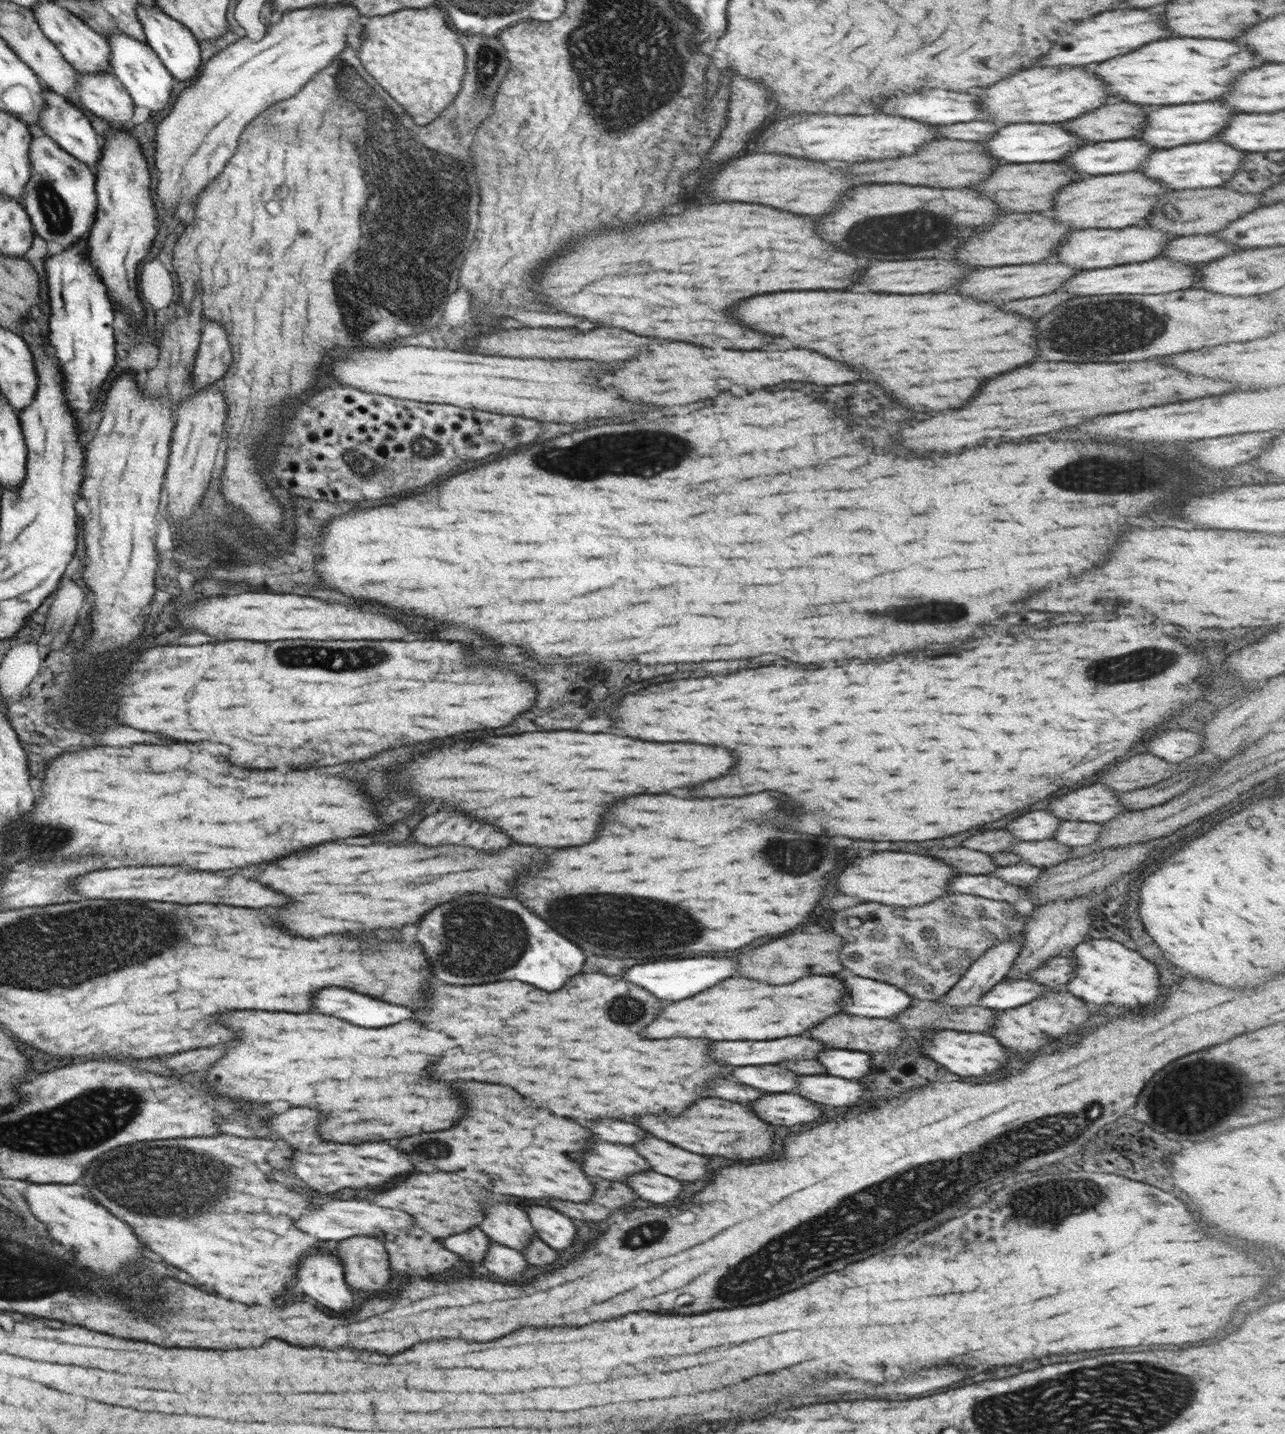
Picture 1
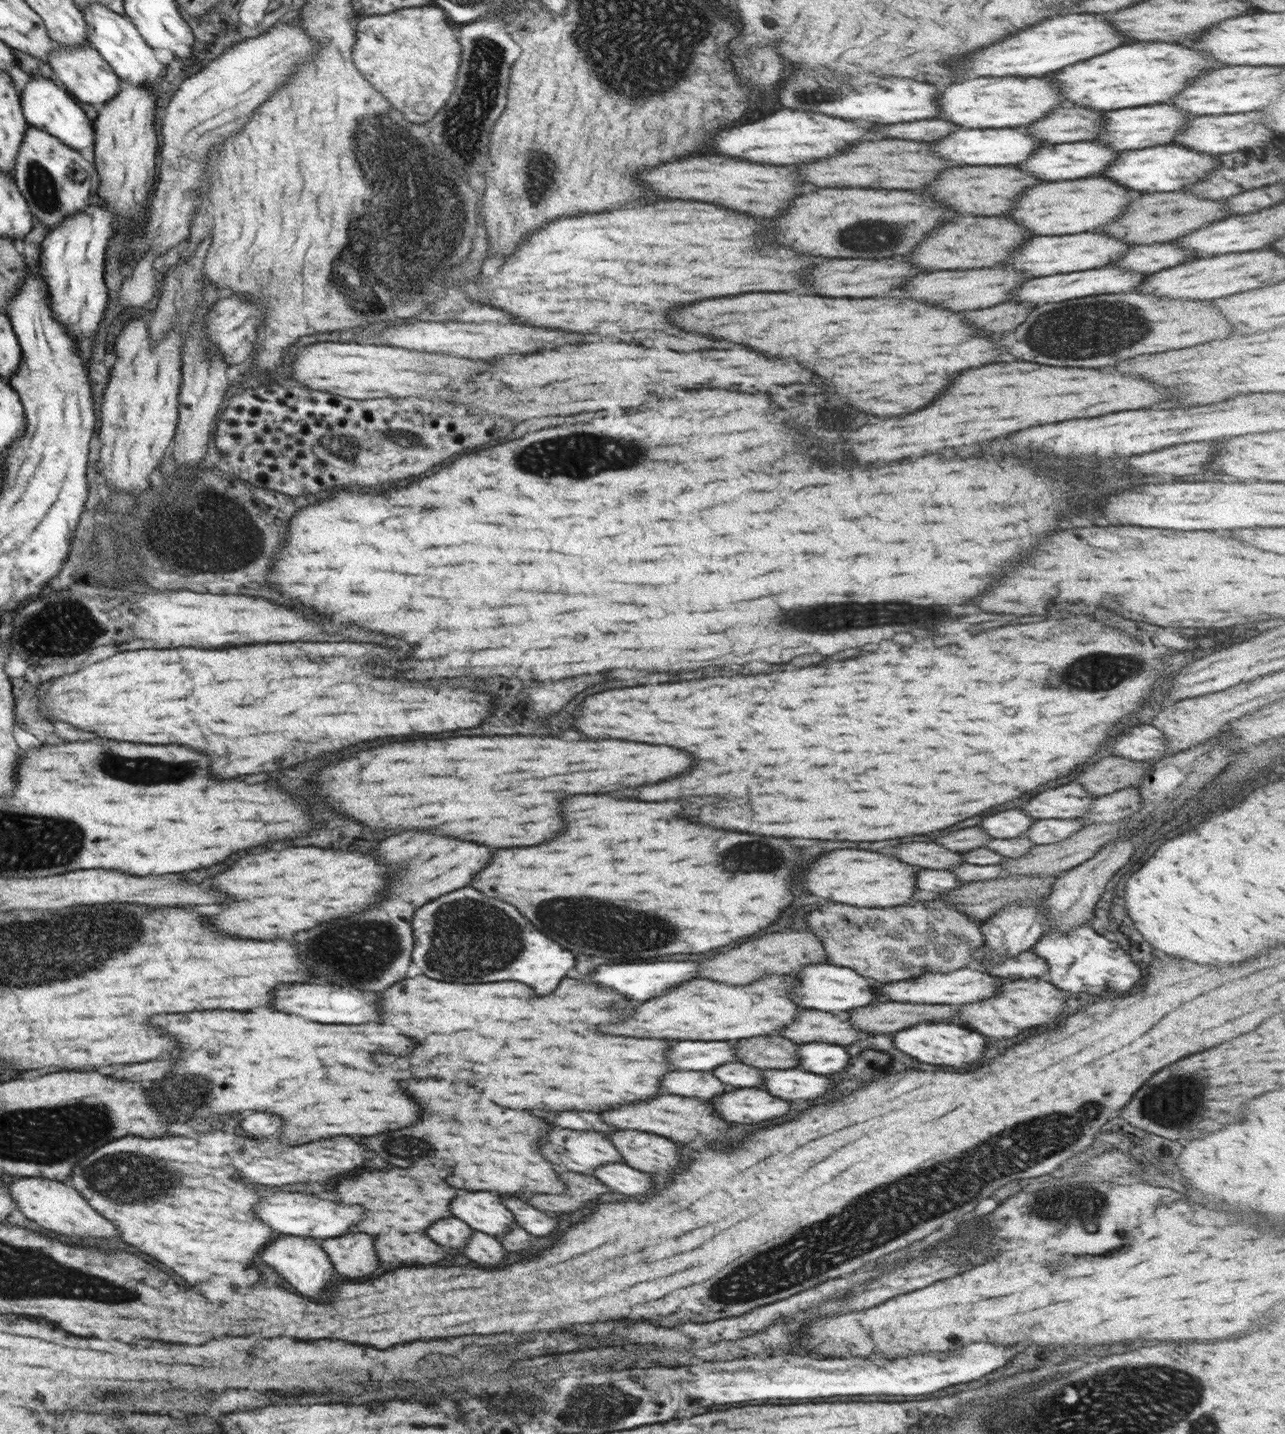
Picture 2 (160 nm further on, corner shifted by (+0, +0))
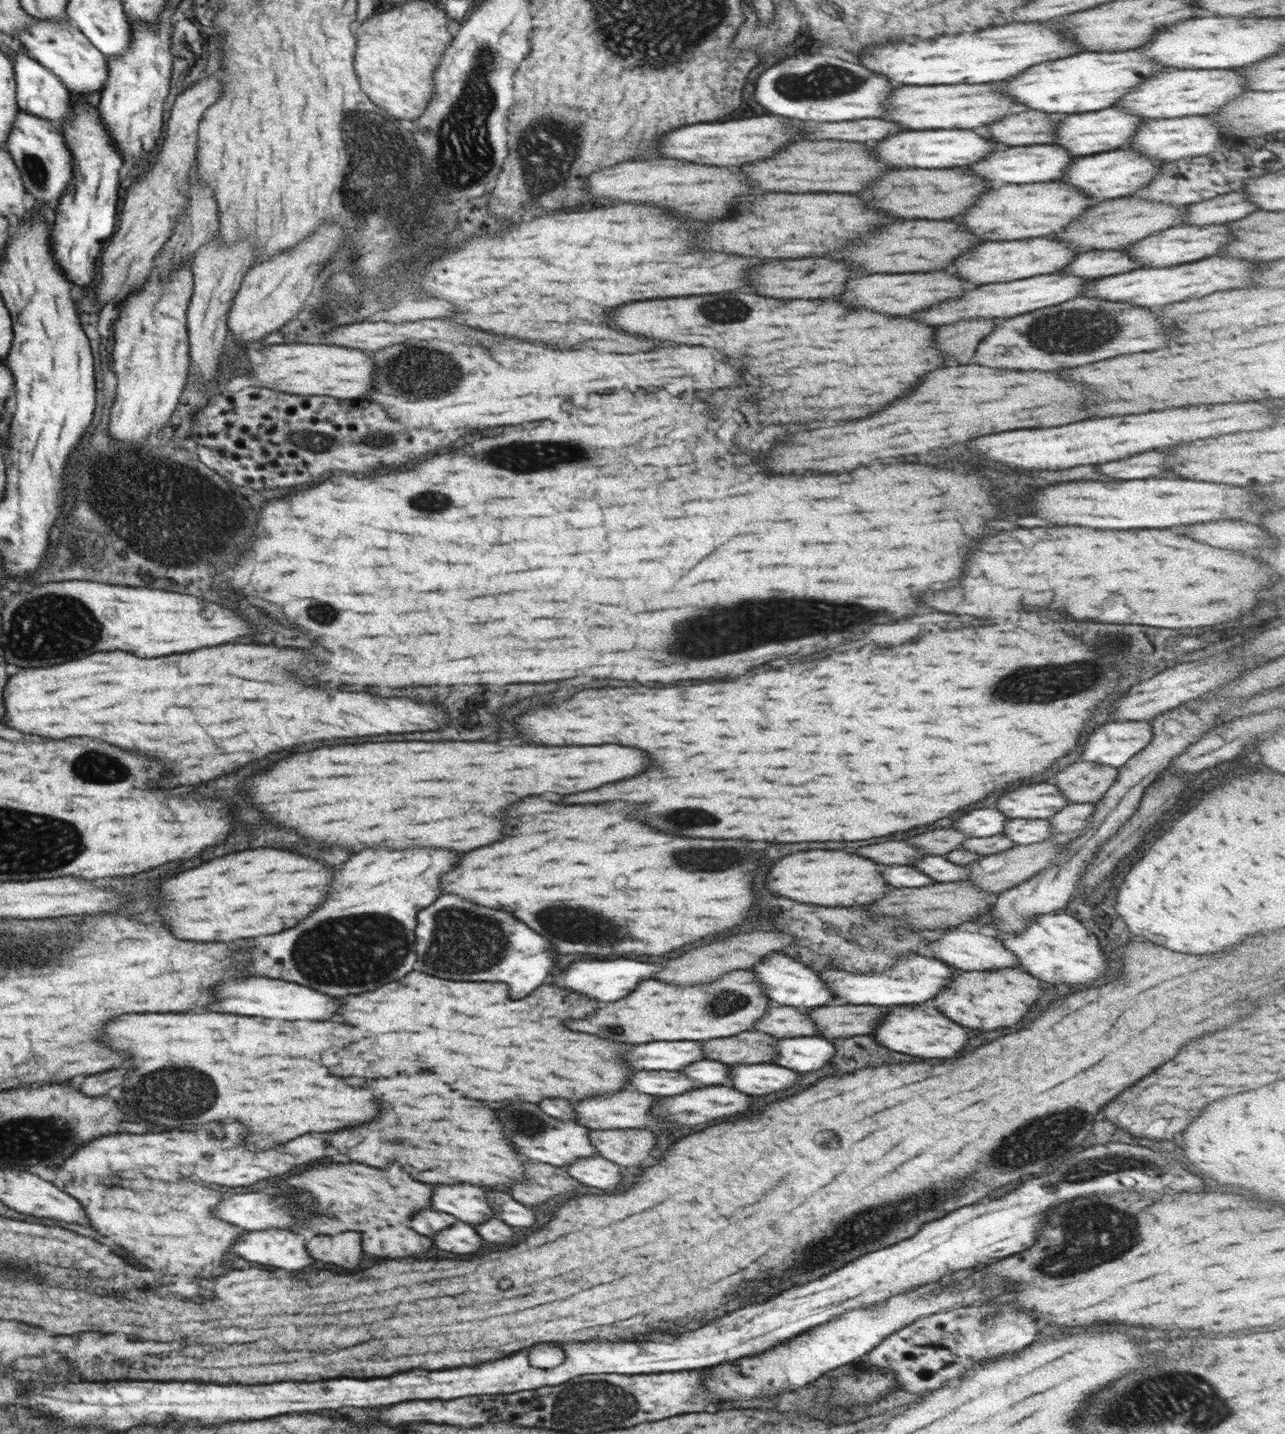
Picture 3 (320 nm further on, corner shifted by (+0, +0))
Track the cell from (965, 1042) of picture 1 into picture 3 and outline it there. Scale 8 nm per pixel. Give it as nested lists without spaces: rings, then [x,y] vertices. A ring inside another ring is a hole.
[[[922,1004],[890,1008],[886,1018],[882,1018],[880,1026],[876,1026],[874,1036],[882,1046],[894,1052],[912,1054],[920,1058],[954,1058],[962,1048],[966,1048],[966,1042],[968,1042],[968,1034],[964,1028],[948,1020],[936,1008],[928,1008]]]

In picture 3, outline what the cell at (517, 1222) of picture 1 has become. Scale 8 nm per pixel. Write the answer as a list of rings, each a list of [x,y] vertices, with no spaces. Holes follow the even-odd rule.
[[[438,1184],[432,1192],[432,1208],[452,1214],[468,1224],[482,1224],[494,1214],[486,1204],[486,1192],[472,1184]]]

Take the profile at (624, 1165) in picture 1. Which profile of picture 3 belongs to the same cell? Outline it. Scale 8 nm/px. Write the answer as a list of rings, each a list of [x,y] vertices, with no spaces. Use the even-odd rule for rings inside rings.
[[[504,1102],[504,1108],[494,1108],[494,1110],[496,1110],[496,1116],[500,1118],[504,1134],[508,1136],[508,1140],[512,1142],[512,1146],[516,1148],[516,1152],[520,1152],[520,1154],[524,1154],[524,1156],[528,1156],[528,1158],[532,1158],[536,1162],[565,1167],[576,1159],[598,1156],[595,1148],[591,1145],[589,1129],[579,1125],[576,1120],[570,1120],[570,1122],[556,1120],[556,1118],[544,1114],[536,1104],[530,1104],[530,1102]]]

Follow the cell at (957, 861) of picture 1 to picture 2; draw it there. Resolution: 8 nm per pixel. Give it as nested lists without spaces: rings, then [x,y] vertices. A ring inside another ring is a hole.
[[[910,842],[910,844],[898,844],[894,848],[884,848],[886,854],[898,858],[900,862],[922,866],[922,868],[936,868],[936,870],[948,870],[952,866],[962,864],[960,854],[954,854],[938,844],[924,844],[924,842]]]

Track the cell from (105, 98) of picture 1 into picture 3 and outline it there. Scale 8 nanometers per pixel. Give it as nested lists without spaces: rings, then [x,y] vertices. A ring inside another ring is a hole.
[[[32,17],[33,21],[19,32],[19,40],[28,50],[28,56],[51,70],[72,94],[101,92],[108,78],[108,65],[102,52],[70,21],[47,21]]]

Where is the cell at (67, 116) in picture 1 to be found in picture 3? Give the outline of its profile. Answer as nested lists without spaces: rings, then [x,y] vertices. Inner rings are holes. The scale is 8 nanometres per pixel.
[[[22,52],[13,53],[12,57],[14,57],[14,66],[17,71],[18,106],[21,106],[21,109],[27,113],[48,119],[61,131],[61,124],[68,117],[72,117],[72,101],[70,100],[72,92],[68,90],[67,86],[51,70],[42,66],[35,59],[22,54]]]

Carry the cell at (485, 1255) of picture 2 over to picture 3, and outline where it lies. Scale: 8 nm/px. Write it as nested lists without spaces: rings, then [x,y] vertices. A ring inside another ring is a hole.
[[[456,1222],[454,1226],[440,1230],[432,1236],[432,1242],[446,1250],[456,1254],[474,1254],[482,1248],[482,1238],[476,1234],[476,1230],[464,1222]]]

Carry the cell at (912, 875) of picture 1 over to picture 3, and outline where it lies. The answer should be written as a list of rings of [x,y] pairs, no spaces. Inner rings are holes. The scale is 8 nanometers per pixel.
[[[810,850],[810,852],[796,852],[796,854],[788,854],[776,862],[772,862],[772,866],[766,870],[764,874],[764,884],[770,892],[782,896],[782,898],[792,898],[796,902],[802,904],[818,904],[818,906],[854,906],[854,904],[871,904],[872,900],[882,898],[882,894],[886,894],[890,890],[888,884],[884,884],[882,876],[882,866],[874,864],[872,860],[860,858],[856,854],[846,854],[840,850]]]

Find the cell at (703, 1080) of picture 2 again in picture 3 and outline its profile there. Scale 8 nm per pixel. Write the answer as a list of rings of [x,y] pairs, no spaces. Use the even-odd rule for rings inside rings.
[[[642,1070],[630,1078],[630,1086],[638,1092],[651,1096],[676,1096],[694,1088],[694,1082],[684,1078],[684,1074],[664,1070]]]

